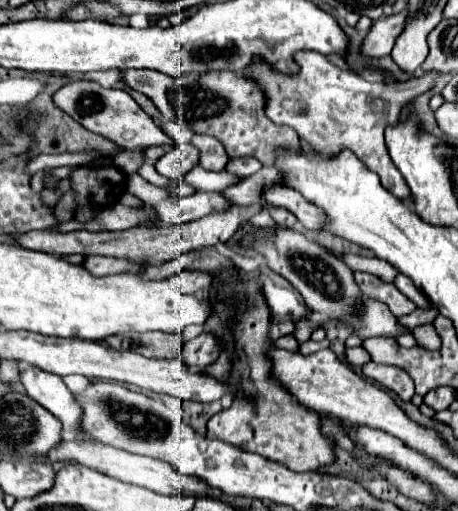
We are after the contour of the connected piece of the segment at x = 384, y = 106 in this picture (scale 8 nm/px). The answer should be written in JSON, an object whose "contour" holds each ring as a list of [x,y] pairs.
{"contour":[[[300,52],[296,60],[300,60],[300,72],[296,76],[268,72],[268,68],[250,68],[248,72],[244,72],[264,88],[264,94],[268,94],[266,116],[274,124],[294,128],[298,136],[310,144],[310,148],[326,158],[332,158],[342,150],[354,152],[372,172],[380,176],[380,182],[388,192],[396,194],[396,198],[400,200],[410,200],[408,184],[404,184],[400,172],[392,168],[392,160],[388,160],[384,130],[388,126],[396,126],[402,104],[434,88],[434,80],[440,74],[418,72],[414,80],[386,84],[380,80],[358,76],[352,70],[342,70],[328,62],[326,56],[320,56],[316,52]]]}

